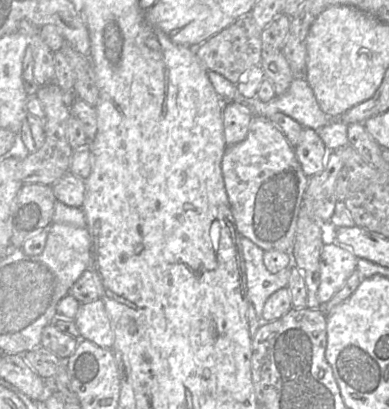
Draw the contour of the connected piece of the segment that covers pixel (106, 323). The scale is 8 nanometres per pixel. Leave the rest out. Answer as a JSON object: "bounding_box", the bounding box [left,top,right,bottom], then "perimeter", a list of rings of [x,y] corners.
{"bounding_box":[74,300,115,349],"perimeter":[[[102,300],[81,304],[74,318],[80,338],[101,348],[112,349],[115,336]]]}

